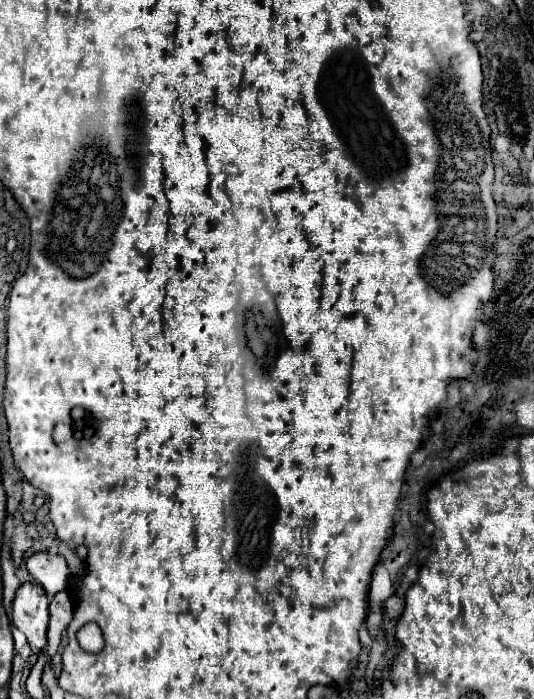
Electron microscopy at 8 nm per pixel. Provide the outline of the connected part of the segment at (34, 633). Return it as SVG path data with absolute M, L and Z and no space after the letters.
M23 584L17 590L13 604L13 624L27 636L33 654L39 654L47 646L49 598L45 596L43 588L35 584Z

